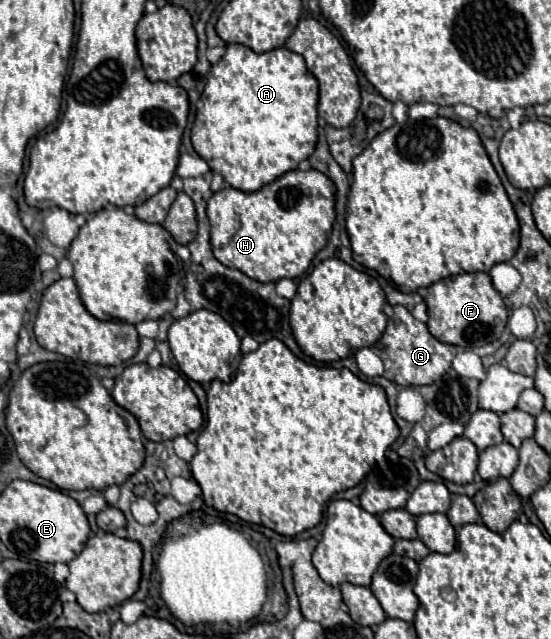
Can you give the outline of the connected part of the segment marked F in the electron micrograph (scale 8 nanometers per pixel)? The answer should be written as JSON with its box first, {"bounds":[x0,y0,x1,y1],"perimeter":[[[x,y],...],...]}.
{"bounds":[428,273,508,349],"perimeter":[[[460,273],[446,277],[428,287],[428,329],[438,341],[460,345],[466,349],[496,341],[508,321],[508,311],[502,295],[494,289],[488,273]]]}

